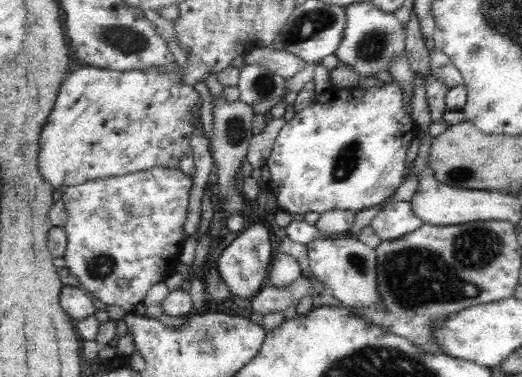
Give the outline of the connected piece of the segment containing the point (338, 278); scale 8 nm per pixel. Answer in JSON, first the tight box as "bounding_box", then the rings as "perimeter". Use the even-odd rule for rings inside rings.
{"bounding_box":[307,235,379,309],"perimeter":[[[341,235],[321,237],[307,245],[309,267],[313,277],[325,285],[325,291],[331,289],[331,295],[343,303],[347,309],[363,309],[379,303],[377,293],[377,253],[367,243],[359,241],[359,237],[345,239]]]}

